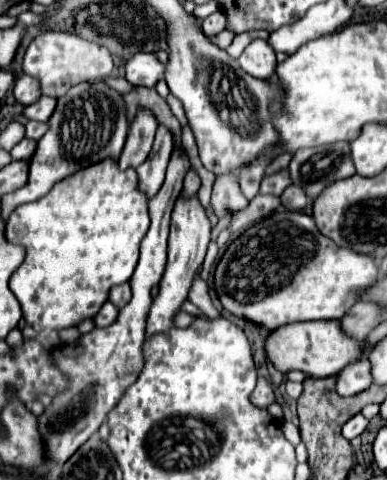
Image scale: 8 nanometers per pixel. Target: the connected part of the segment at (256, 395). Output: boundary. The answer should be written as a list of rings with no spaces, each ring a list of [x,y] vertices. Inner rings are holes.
[[[265,377],[257,379],[257,387],[251,393],[251,403],[255,407],[261,407],[261,409],[267,409],[271,403],[275,403],[275,393]]]

